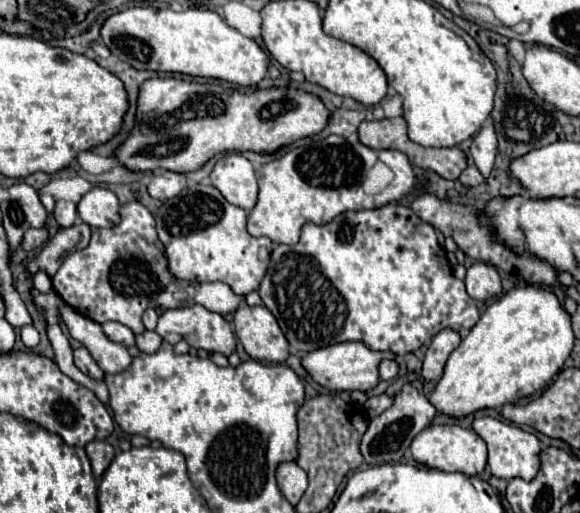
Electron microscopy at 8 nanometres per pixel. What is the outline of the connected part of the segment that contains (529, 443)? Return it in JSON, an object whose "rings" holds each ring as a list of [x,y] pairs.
{"rings":[[[475,418],[473,420],[473,430],[487,442],[487,450],[489,450],[489,468],[491,474],[497,478],[523,478],[523,480],[531,480],[535,478],[535,474],[539,472],[539,452],[541,452],[541,442],[535,434],[525,432],[513,424],[505,424],[497,418]]]}

